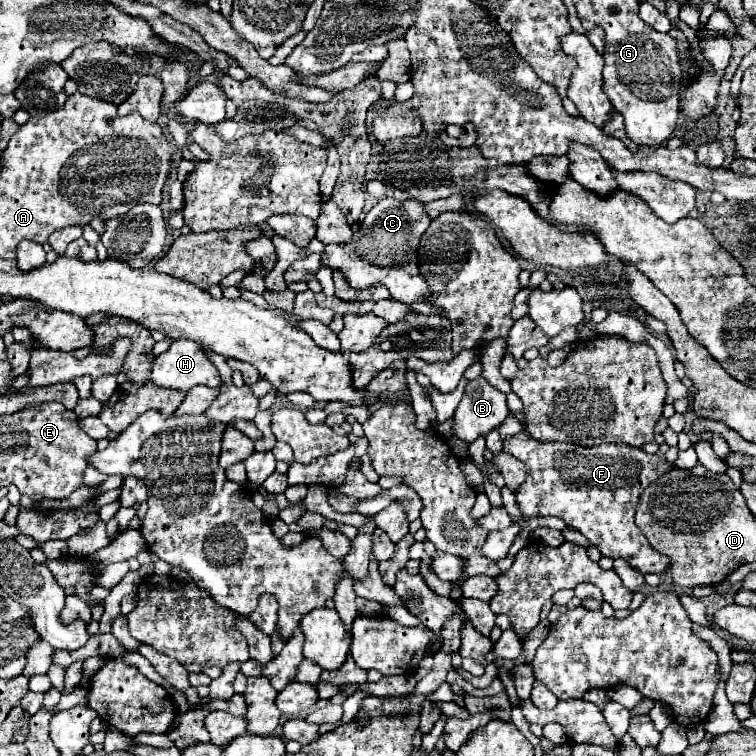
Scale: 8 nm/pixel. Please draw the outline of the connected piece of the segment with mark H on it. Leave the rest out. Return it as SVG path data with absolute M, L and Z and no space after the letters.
M172 341L170 349L154 357L152 383L188 391L194 385L220 387L220 375L202 347L194 341Z

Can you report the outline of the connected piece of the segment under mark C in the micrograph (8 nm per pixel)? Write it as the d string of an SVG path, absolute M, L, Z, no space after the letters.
M386 197L378 201L362 221L362 229L354 233L354 245L342 247L342 263L340 263L340 245L326 245L322 253L322 263L330 269L340 269L348 279L348 285L354 289L366 289L372 285L388 287L390 295L402 303L418 303L426 301L430 287L420 273L418 265L418 243L422 233L432 223L432 217L426 215L426 203L418 199L398 201L394 197Z

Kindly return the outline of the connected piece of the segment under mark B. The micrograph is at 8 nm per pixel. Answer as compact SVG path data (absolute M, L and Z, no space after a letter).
M484 377L466 385L464 397L454 413L454 433L472 443L480 435L488 435L508 415L506 395L494 389Z

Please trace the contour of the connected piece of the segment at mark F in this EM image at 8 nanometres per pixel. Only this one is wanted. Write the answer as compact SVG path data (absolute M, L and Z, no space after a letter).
M524 431L506 437L502 451L514 455L528 467L528 477L516 493L516 503L520 511L526 517L560 517L564 523L576 531L580 531L604 557L612 559L626 559L632 567L636 567L642 573L662 573L670 567L670 557L658 553L644 533L634 523L634 513L640 501L642 491L654 483L660 475L674 469L674 465L664 455L648 455L642 449L634 449L630 445L614 445L604 443L598 447L580 447L574 443L562 443L562 441L536 441Z

